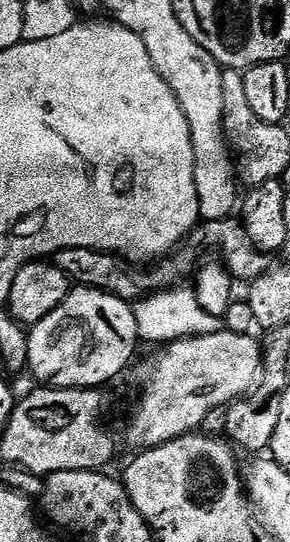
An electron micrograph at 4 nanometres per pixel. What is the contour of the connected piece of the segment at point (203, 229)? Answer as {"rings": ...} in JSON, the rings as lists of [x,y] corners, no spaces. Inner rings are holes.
{"rings":[[[229,217],[226,219],[210,219],[204,222],[201,222],[199,226],[197,226],[196,230],[192,232],[190,236],[190,244],[192,243],[192,247],[188,247],[189,245],[184,245],[179,248],[175,253],[169,253],[153,262],[151,265],[133,265],[129,260],[125,259],[123,255],[116,255],[113,251],[99,251],[98,249],[86,249],[85,247],[71,247],[70,249],[62,249],[61,251],[56,252],[54,256],[54,262],[58,269],[62,269],[62,273],[66,273],[66,277],[71,279],[73,284],[82,286],[82,287],[93,287],[94,289],[98,289],[99,291],[105,291],[106,293],[110,293],[111,295],[118,296],[119,299],[127,299],[129,301],[139,301],[143,299],[145,296],[151,295],[153,292],[157,291],[165,291],[168,288],[175,288],[177,285],[183,284],[184,278],[191,276],[193,272],[197,270],[198,262],[196,263],[196,258],[199,257],[200,251],[220,251],[219,258],[222,260],[225,267],[227,267],[228,271],[232,275],[233,280],[240,281],[240,279],[244,279],[243,281],[251,281],[256,279],[262,273],[266,273],[270,266],[269,256],[265,254],[265,252],[258,250],[255,245],[250,241],[250,237],[246,233],[246,229],[244,228],[243,222],[239,218]]]}

